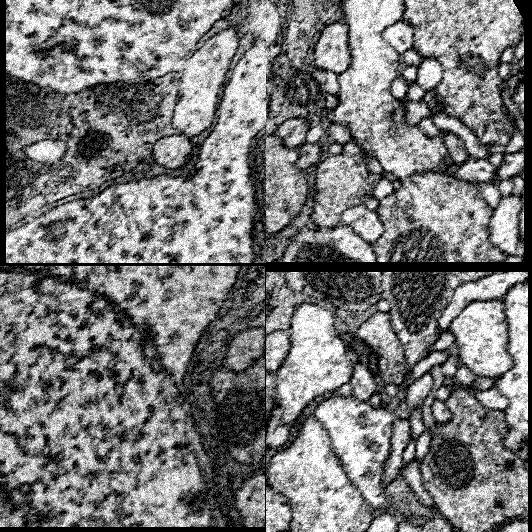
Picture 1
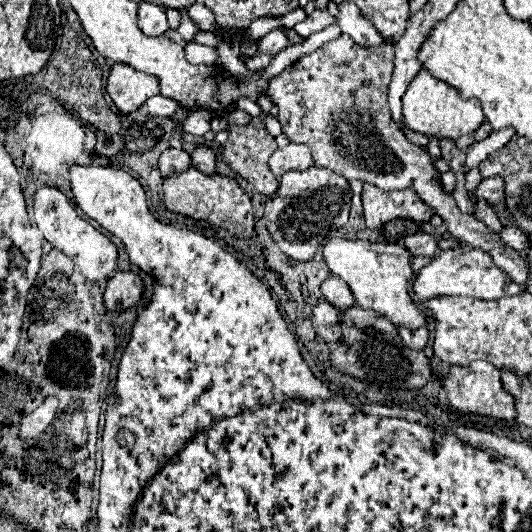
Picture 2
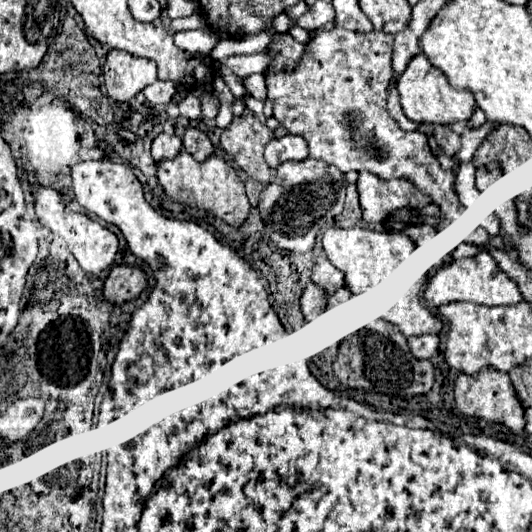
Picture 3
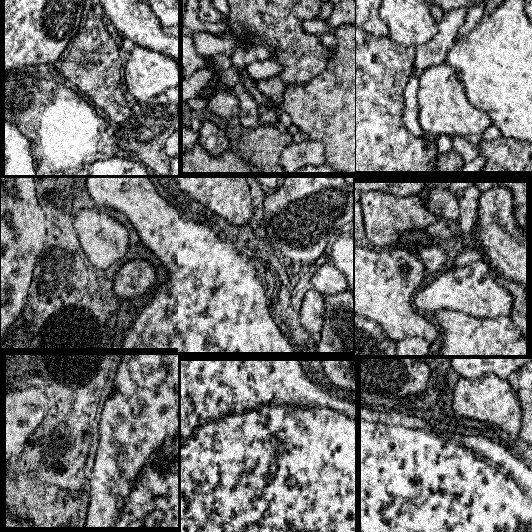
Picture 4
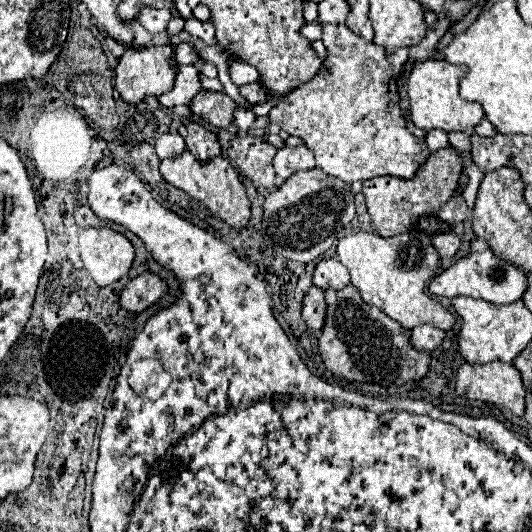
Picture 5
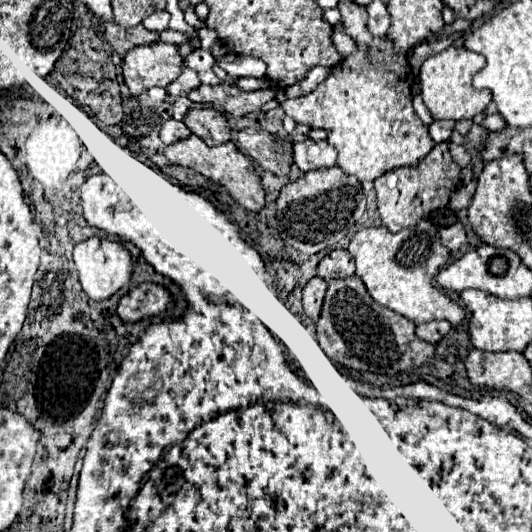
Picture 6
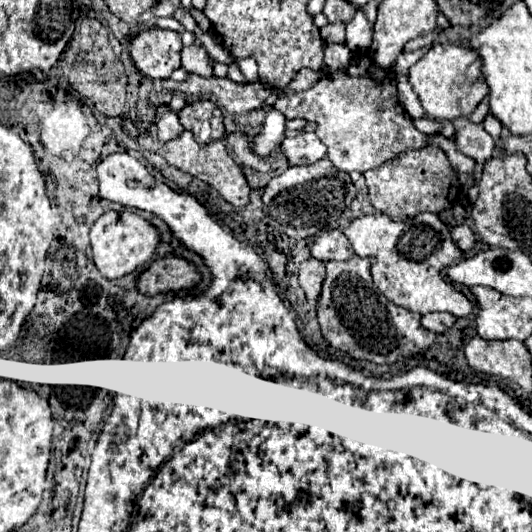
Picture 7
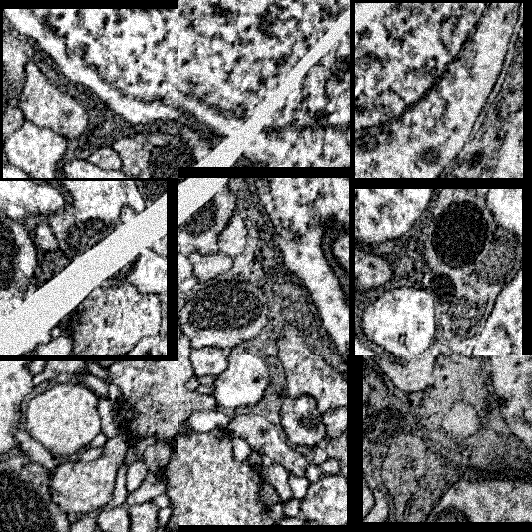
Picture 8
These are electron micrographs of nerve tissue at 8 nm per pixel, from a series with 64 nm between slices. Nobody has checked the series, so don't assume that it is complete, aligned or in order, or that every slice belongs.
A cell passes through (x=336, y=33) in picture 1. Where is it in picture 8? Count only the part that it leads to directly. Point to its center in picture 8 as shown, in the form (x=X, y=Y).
(x=328, y=502)

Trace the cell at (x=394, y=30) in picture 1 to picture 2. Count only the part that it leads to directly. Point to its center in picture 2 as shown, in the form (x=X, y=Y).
(x=154, y=22)

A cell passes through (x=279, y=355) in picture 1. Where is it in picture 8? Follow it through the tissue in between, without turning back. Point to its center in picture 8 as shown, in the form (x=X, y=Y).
(x=205, y=267)

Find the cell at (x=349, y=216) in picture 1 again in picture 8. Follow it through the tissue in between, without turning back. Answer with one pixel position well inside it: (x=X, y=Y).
(x=206, y=356)

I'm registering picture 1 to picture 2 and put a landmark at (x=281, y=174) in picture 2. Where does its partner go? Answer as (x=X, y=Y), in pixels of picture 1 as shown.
(x=346, y=224)

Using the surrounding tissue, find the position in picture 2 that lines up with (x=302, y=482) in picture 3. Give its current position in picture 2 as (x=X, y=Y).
(x=298, y=476)

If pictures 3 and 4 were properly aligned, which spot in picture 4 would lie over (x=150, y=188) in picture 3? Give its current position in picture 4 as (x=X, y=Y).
(x=159, y=184)

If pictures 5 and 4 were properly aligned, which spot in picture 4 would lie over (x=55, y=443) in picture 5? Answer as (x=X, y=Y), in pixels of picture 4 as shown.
(x=53, y=428)

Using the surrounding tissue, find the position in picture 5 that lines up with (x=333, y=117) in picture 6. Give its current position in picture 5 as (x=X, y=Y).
(x=316, y=125)

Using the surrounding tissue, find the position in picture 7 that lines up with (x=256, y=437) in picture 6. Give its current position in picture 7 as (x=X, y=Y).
(x=260, y=445)

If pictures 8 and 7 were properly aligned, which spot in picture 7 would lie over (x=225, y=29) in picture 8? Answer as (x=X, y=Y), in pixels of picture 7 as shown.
(x=343, y=490)

